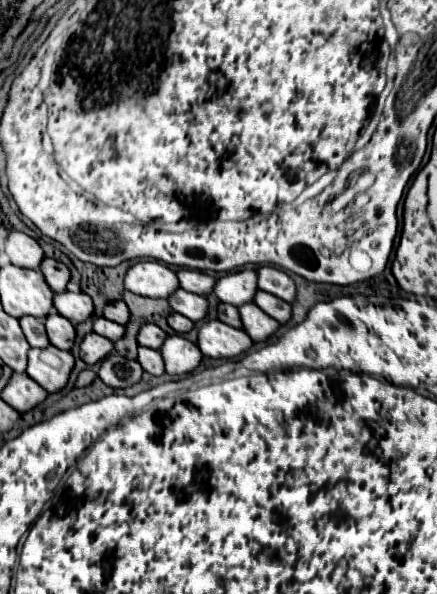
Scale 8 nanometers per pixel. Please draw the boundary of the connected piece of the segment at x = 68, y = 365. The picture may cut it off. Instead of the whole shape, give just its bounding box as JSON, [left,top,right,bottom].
[26,346,74,392]

